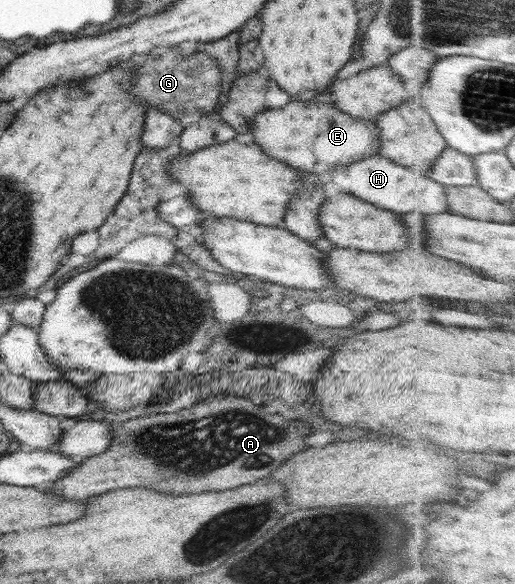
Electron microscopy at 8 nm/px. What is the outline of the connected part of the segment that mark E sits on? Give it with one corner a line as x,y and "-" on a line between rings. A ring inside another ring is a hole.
290,101
286,106
279,109
266,109
255,114
251,126
254,143
259,144
267,156
271,156
292,168
302,172
319,175
328,172
332,168
364,160
369,156
376,155
379,151
379,130
375,121
356,119
342,112
332,102
320,101

